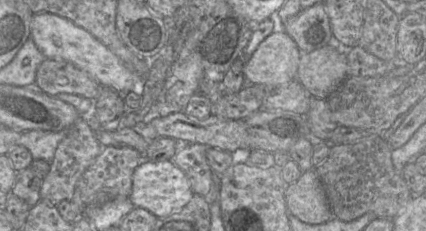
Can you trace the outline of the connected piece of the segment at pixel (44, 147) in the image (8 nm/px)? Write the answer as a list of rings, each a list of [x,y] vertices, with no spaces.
[[[68,129],[61,131],[30,130],[21,133],[19,145],[26,147],[34,160],[52,162],[59,143],[67,135]]]

